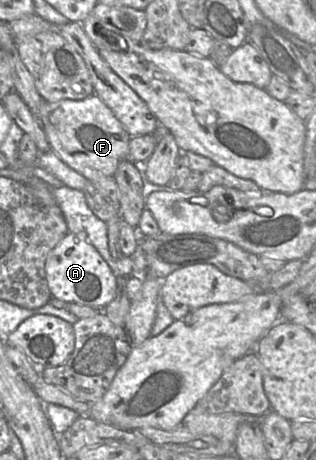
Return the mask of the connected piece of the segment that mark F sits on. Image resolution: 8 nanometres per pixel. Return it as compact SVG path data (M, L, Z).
M95 94L82 100L43 100L39 117L51 151L87 180L114 176L120 161L129 157L130 136L112 111Z

